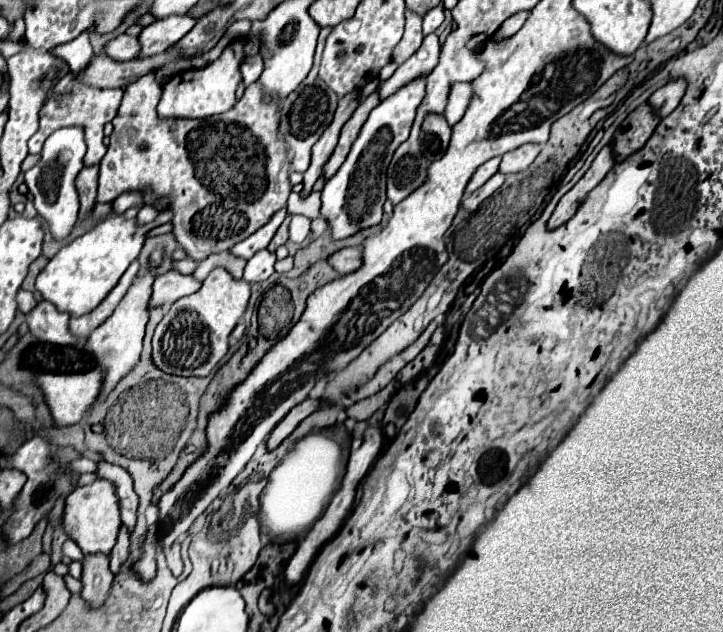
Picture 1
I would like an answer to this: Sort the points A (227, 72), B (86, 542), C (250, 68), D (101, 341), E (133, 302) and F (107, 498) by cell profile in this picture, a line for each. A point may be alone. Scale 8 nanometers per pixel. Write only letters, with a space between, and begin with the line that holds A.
A
B F
C
D E

